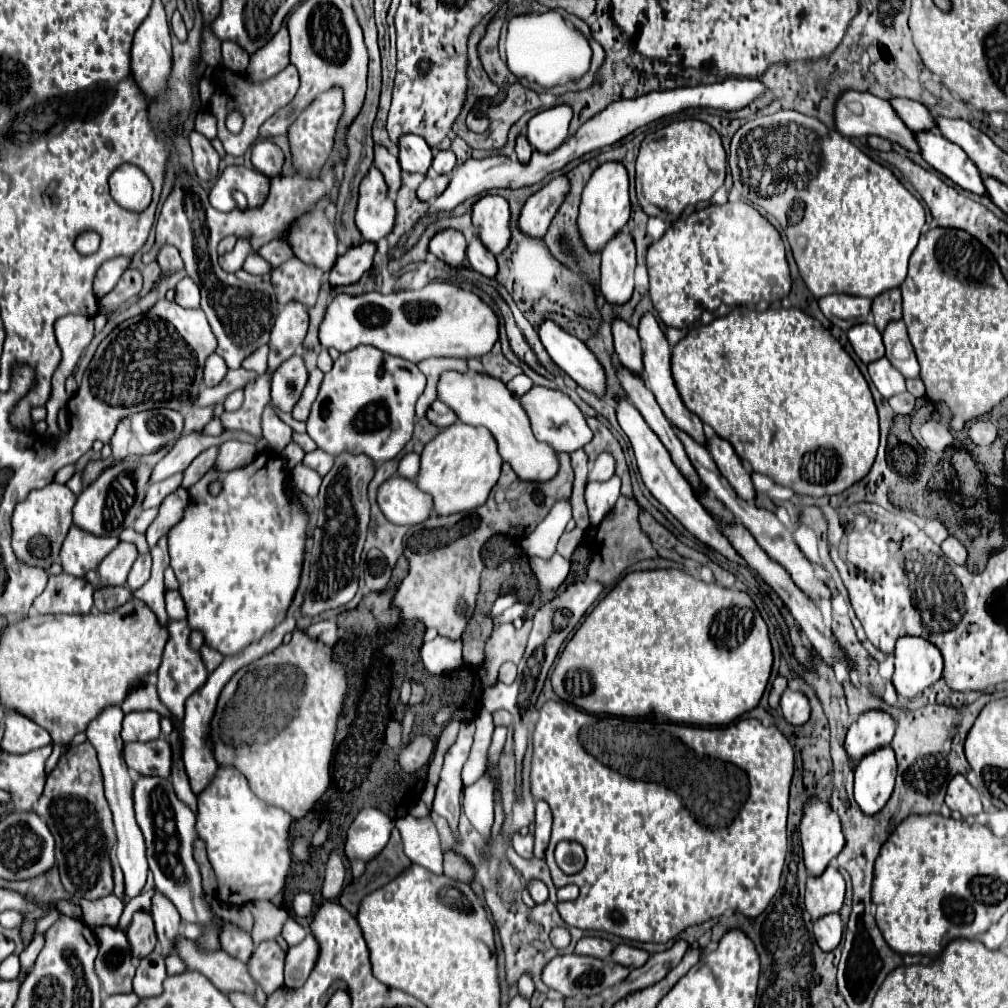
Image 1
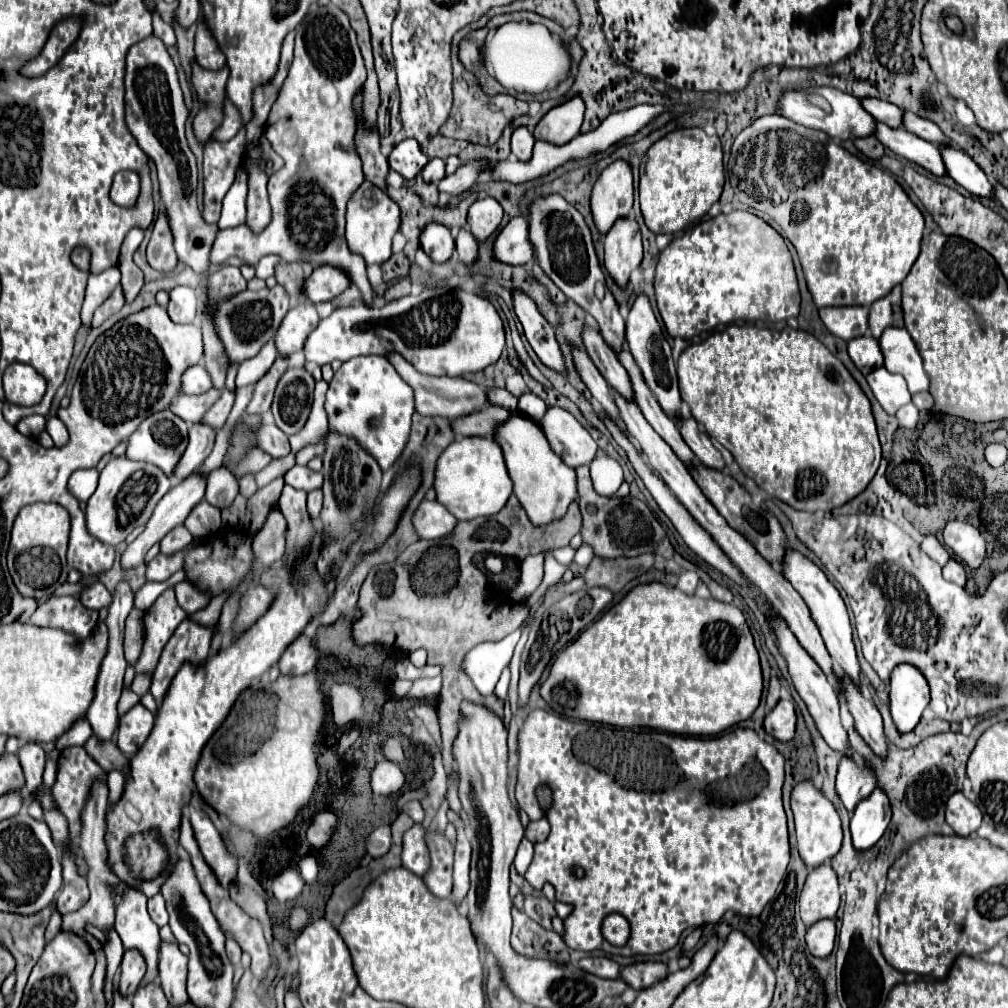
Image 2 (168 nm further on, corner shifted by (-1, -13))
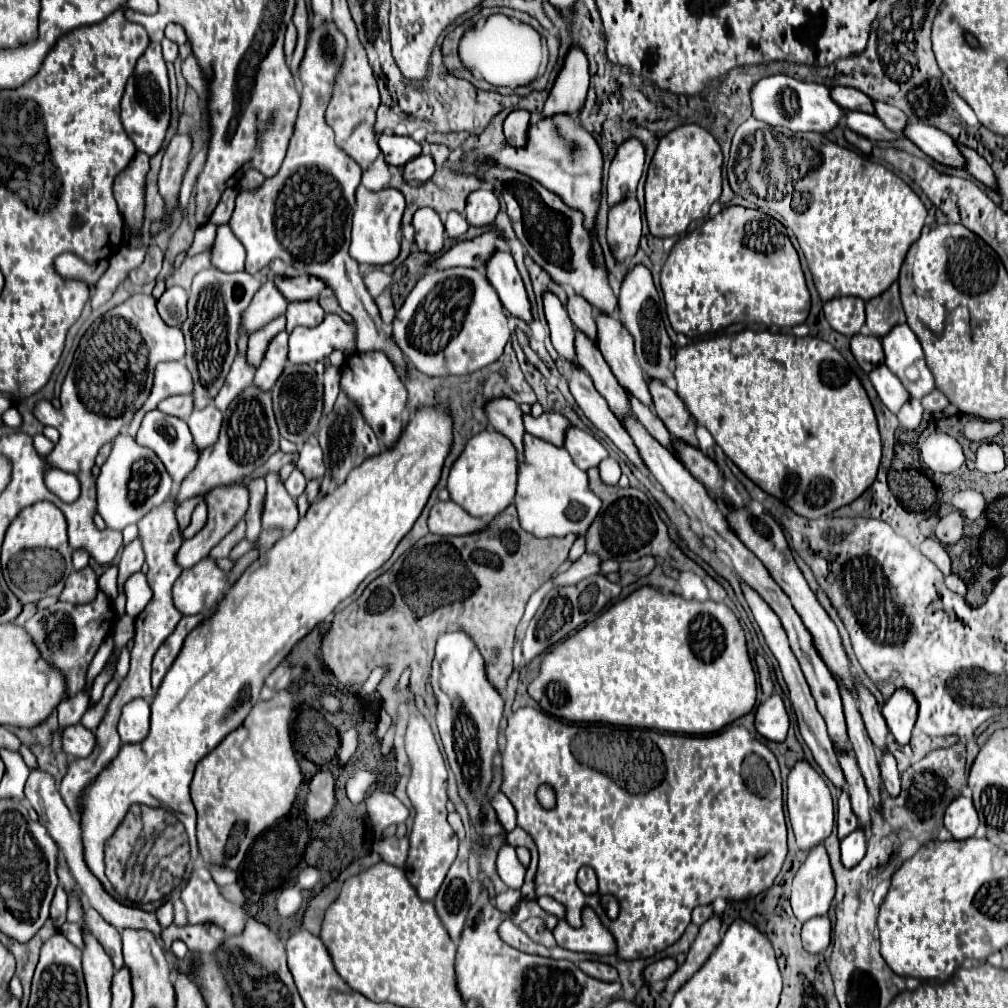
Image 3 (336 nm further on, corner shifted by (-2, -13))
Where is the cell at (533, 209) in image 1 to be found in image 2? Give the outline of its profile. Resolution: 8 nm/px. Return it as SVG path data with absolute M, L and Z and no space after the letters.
M511 218L495 240L495 258L505 264L525 264L533 258L533 244L527 234L527 218Z

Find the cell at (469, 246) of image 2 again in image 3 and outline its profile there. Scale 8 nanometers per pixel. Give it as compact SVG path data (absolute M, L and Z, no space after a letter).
M448 212L448 218L444 222L444 228L446 228L446 234L450 238L460 238L468 230L468 222L458 212Z

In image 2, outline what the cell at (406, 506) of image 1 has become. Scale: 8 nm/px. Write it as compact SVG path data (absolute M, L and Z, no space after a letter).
M423 500L417 506L411 522L413 522L413 528L415 528L417 536L427 538L427 540L447 536L457 524L455 516L451 516L441 504L429 502L429 500Z

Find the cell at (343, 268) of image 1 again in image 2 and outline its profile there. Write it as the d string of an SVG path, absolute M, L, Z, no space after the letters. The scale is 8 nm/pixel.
M319 266L313 270L313 274L305 280L305 296L311 302L321 302L321 300L333 300L341 292L345 292L351 286L349 276L343 274L341 268L335 266Z

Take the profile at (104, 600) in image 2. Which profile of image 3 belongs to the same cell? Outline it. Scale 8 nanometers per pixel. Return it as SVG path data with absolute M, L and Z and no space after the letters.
M86 566L78 572L74 570L72 576L68 576L58 600L72 604L88 604L92 598L96 598L96 592L98 592L98 576L90 566Z

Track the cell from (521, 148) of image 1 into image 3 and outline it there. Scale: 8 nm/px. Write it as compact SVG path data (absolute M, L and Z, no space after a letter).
M512 110L504 120L504 136L510 146L524 146L526 132L530 126L530 112L528 110Z

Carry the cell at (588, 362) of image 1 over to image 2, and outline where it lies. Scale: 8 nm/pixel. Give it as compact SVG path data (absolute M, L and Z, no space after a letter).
M513 290L511 294L513 294L513 302L515 302L515 314L519 316L525 336L527 336L531 348L535 350L535 354L539 356L539 360L547 368L567 376L565 356L555 338L555 328L539 314L535 302L527 294L523 294L521 290Z

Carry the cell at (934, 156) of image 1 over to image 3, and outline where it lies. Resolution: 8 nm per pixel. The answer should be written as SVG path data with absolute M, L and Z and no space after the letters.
M846 112L844 124L858 132L860 136L866 136L870 140L894 140L894 134L884 128L884 124L874 116L874 114L864 114L864 112Z

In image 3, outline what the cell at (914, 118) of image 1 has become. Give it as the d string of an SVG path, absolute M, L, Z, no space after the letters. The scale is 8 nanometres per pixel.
M832 86L830 90L832 90L832 100L842 104L844 110L858 110L858 112L874 114L872 100L868 96L864 96L862 92L854 90L854 88L846 88L846 86Z

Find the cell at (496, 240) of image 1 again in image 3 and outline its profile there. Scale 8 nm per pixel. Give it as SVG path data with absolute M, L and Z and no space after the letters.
M476 190L466 200L466 220L472 226L490 226L500 210L500 202L490 190Z

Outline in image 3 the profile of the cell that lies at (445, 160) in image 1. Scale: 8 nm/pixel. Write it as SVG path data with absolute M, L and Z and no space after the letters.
M420 154L416 158L412 158L408 164L404 164L404 180L418 180L418 182L426 182L432 178L434 174L434 160L430 154Z

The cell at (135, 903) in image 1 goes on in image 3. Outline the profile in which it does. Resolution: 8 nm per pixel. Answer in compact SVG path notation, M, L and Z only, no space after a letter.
M166 902L162 908L158 908L158 910L156 910L156 918L158 918L158 922L160 922L164 928L170 926L170 924L172 924L172 904Z

